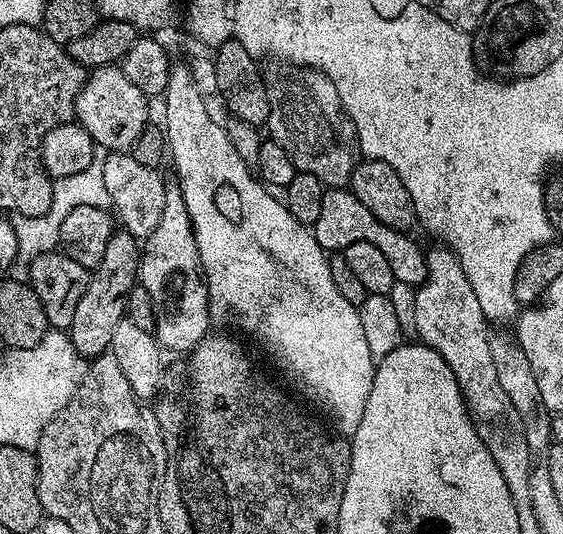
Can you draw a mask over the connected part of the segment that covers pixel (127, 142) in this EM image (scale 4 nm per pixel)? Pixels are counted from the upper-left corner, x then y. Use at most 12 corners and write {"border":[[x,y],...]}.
{"border":[[122,67],[90,69],[74,119],[100,149],[127,152],[147,95]]}

